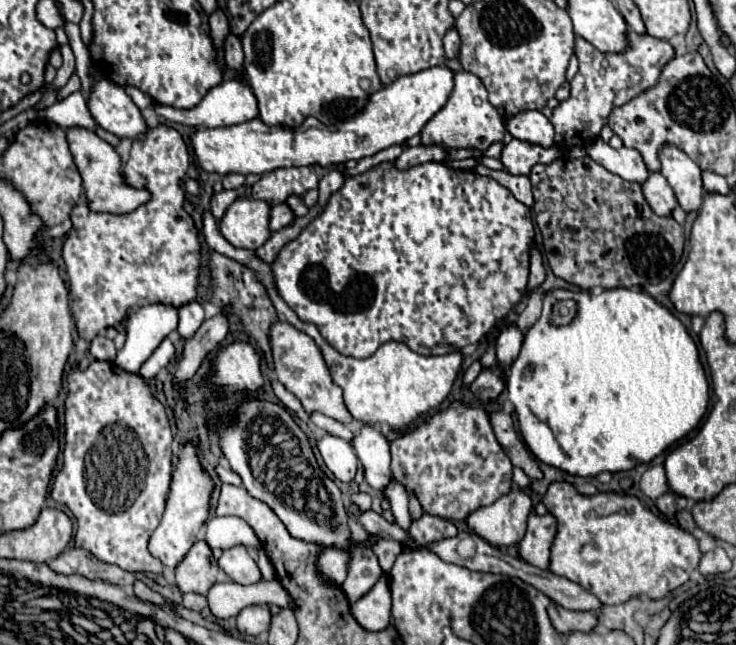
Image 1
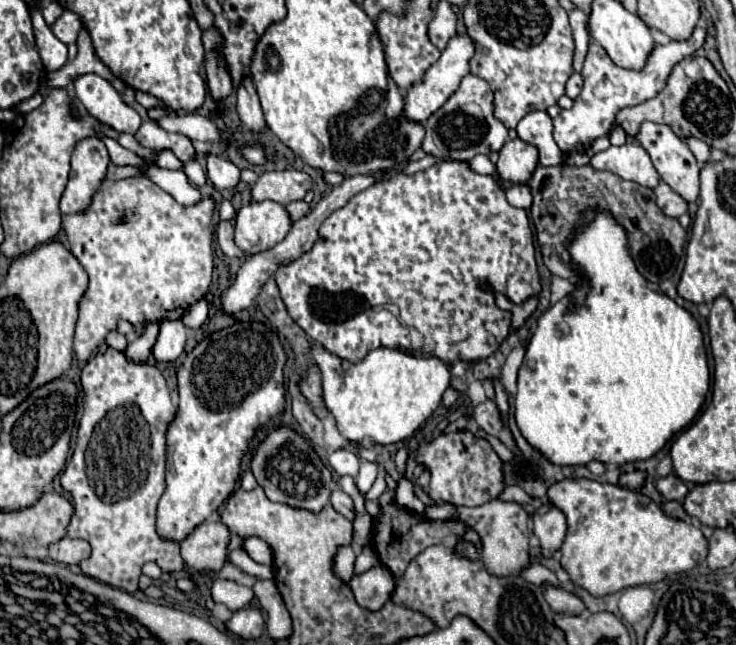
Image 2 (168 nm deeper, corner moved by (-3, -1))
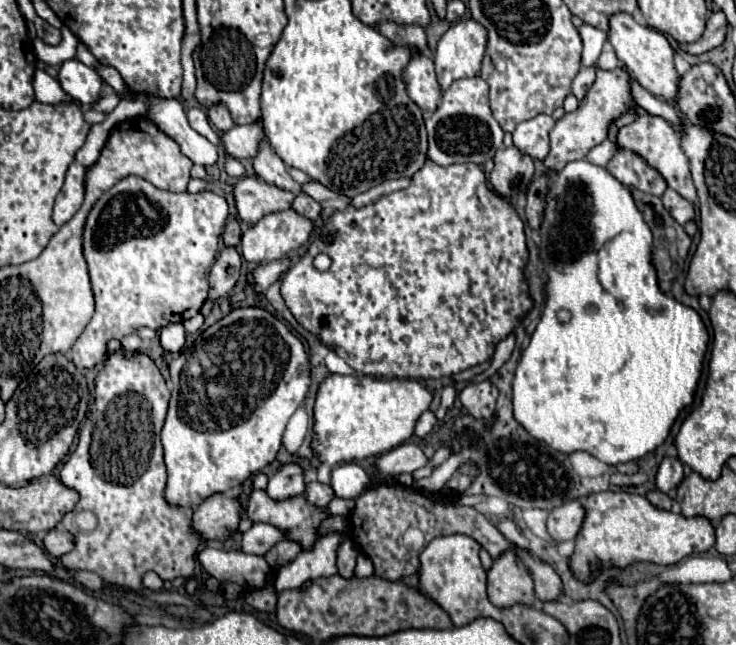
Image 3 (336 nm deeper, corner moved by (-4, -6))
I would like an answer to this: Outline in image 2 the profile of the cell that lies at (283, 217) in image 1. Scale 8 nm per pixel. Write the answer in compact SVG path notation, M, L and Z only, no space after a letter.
M292 201L286 205L286 211L292 221L298 221L300 217L304 217L310 211L310 205L306 201Z

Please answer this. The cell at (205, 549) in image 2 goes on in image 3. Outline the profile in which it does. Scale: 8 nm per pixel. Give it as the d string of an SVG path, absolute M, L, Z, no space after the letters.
M213 494L201 502L193 514L193 528L207 540L225 540L237 532L241 520L241 502L237 496Z

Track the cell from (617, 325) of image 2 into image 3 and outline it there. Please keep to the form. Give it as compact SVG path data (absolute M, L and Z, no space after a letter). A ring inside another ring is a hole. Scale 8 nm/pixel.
M573 160L561 172L551 174L551 178L553 178L553 182L549 184L549 190L545 194L543 222L537 230L537 238L539 238L537 248L539 248L539 258L541 258L541 266L545 272L545 280L547 280L545 282L545 308L541 312L541 320L539 320L535 332L531 334L531 342L523 350L523 356L515 370L513 412L515 412L515 420L533 438L543 440L551 448L555 448L563 454L583 450L583 452L593 454L597 460L601 460L609 466L615 466L621 462L643 458L645 454L653 452L659 444L663 444L663 440L669 436L669 430L671 430L675 418L679 416L679 412L687 404L693 402L695 388L697 388L697 382L701 376L701 366L703 366L703 356L707 350L709 334L707 334L707 328L705 328L701 316L693 308L677 302L675 298L671 298L659 290L657 272L653 270L653 264L649 262L649 250L653 250L653 232L649 230L647 222L643 220L641 210L637 210L637 204L633 202L633 194L631 194L629 186L621 184L607 168L595 166L587 160ZM559 310L571 312L571 318L567 324L561 324L557 320Z

